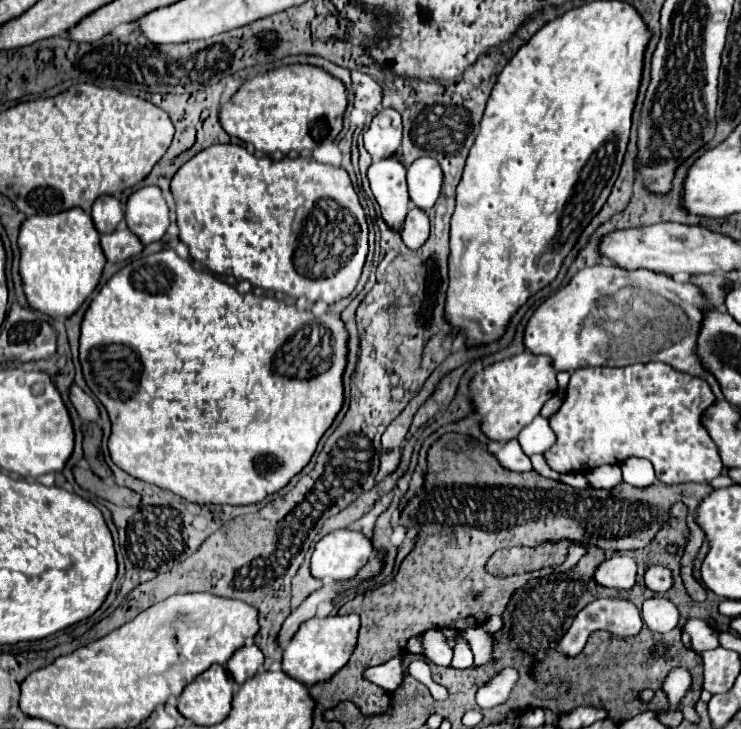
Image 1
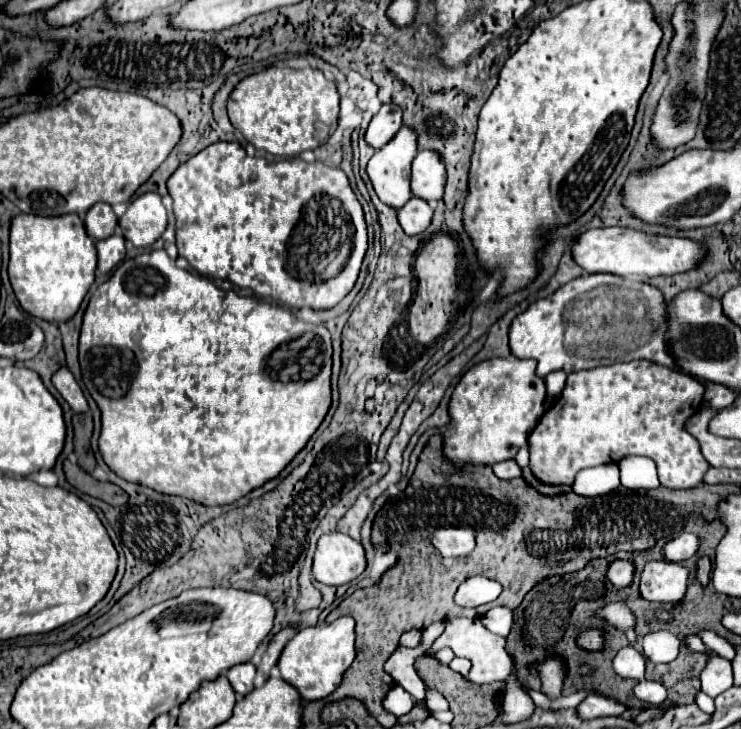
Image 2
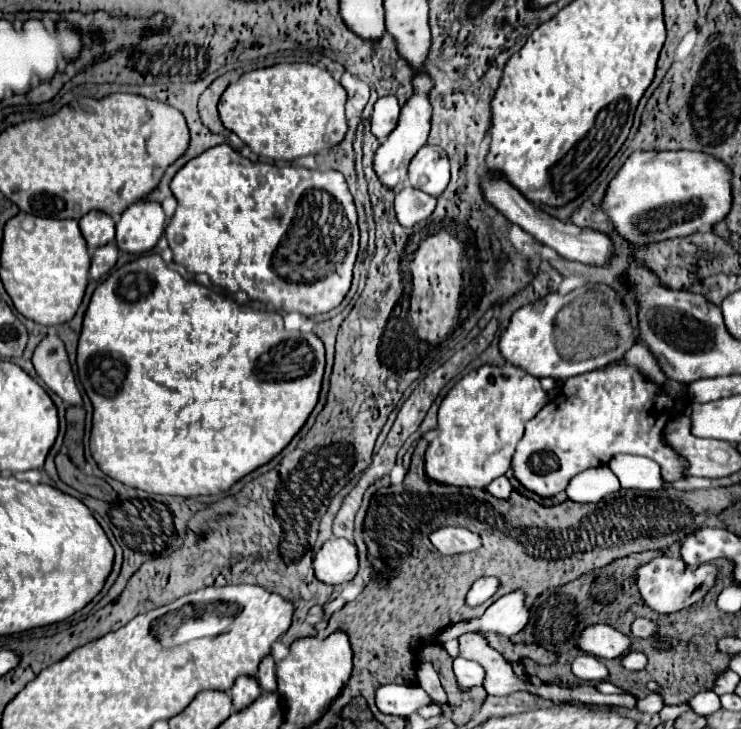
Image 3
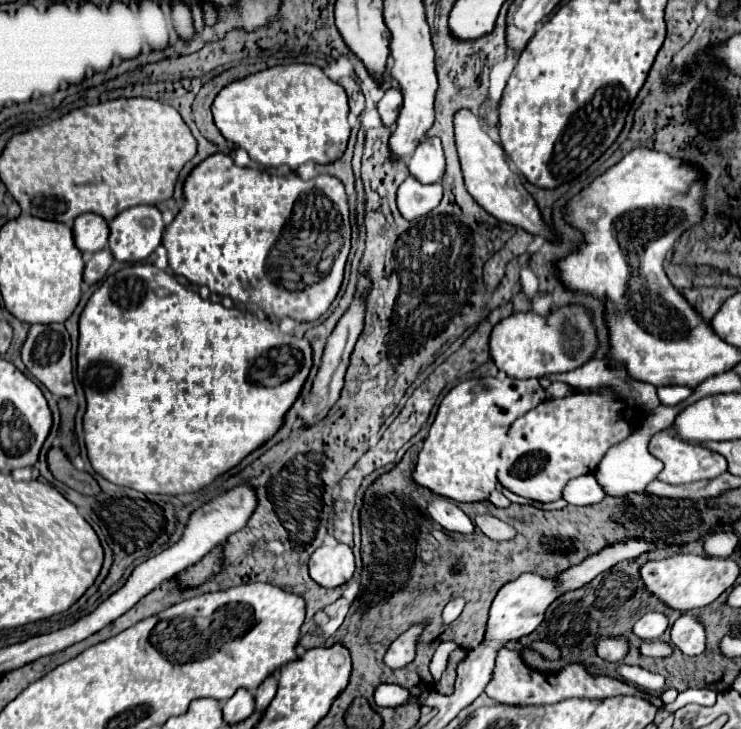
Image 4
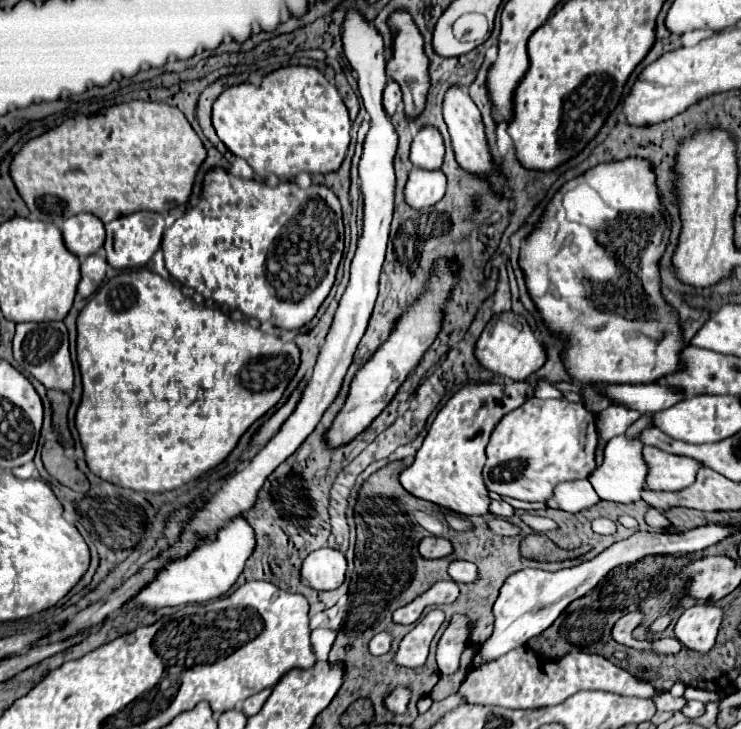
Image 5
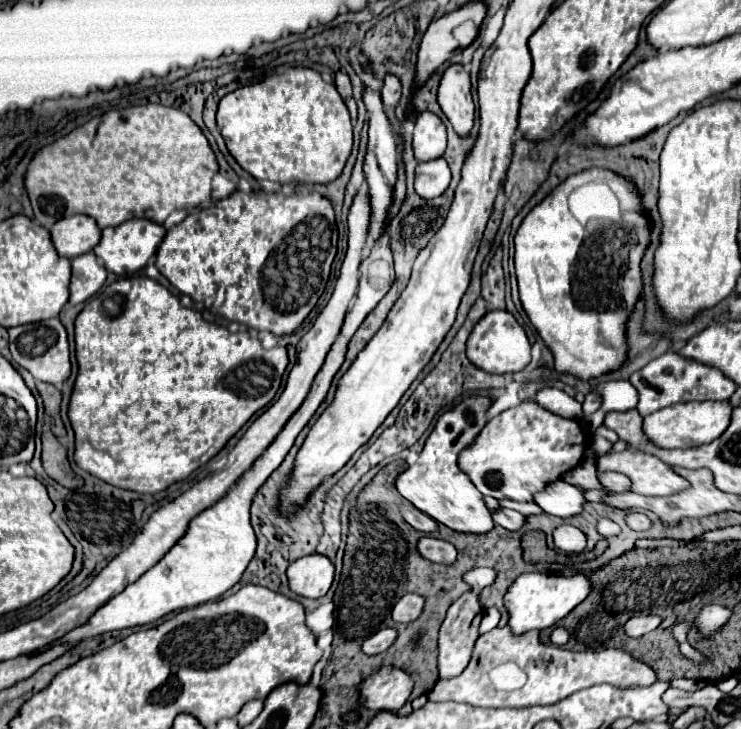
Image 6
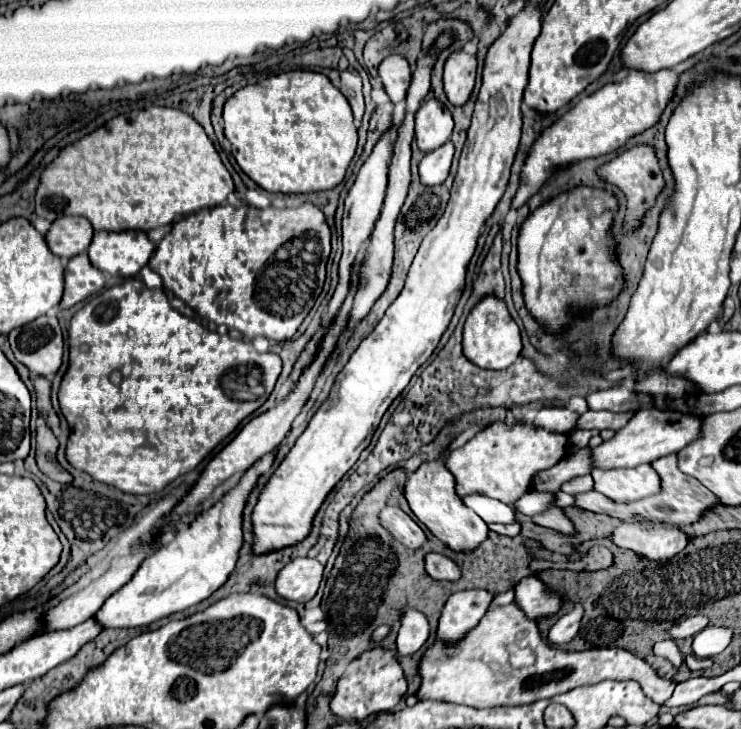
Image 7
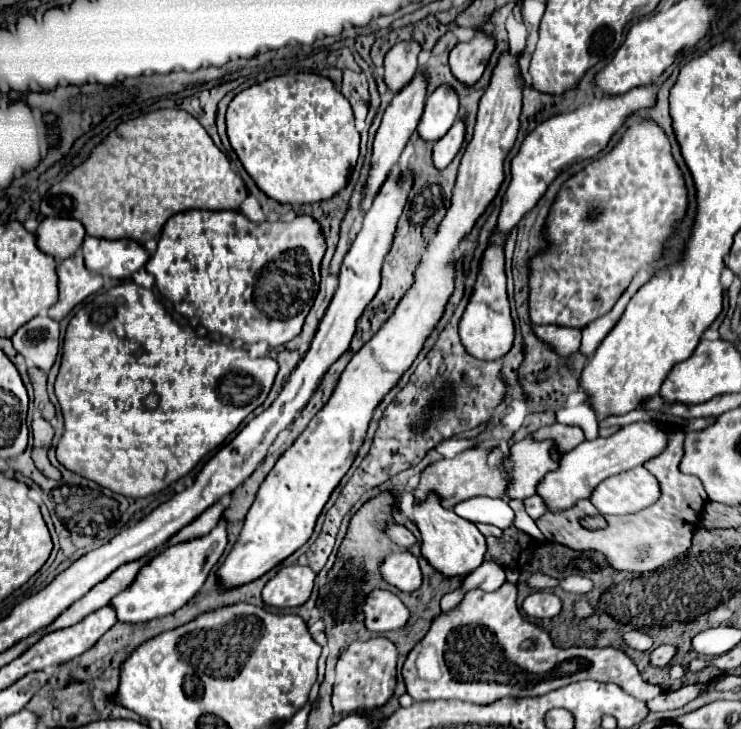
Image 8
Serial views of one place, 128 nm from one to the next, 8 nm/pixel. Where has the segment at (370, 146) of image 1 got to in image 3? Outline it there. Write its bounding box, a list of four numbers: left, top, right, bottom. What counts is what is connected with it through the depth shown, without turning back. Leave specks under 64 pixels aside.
[372,96,400,142]

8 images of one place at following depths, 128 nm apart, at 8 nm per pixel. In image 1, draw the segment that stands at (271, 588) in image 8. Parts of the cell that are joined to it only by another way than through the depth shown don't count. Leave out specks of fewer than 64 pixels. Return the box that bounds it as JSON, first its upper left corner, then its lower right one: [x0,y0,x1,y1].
[312,530,372,580]

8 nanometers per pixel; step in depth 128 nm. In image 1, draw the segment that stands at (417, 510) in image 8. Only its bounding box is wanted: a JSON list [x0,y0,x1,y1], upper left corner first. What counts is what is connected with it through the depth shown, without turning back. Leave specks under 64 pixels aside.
[470,352,558,442]

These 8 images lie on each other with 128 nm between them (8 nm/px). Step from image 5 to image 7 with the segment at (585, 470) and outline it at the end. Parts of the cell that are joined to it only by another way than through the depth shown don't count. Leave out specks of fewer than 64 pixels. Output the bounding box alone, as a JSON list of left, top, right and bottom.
[446,420,568,504]

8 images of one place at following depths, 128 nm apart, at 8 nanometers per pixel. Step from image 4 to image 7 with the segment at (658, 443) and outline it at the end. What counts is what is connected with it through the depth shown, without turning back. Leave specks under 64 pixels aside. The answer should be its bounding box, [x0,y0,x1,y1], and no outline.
[594,464,660,502]

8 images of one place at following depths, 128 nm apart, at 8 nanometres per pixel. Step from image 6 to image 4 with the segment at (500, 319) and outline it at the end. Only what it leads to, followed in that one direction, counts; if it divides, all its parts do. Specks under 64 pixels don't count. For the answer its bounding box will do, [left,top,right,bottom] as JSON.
[490,306,592,378]

